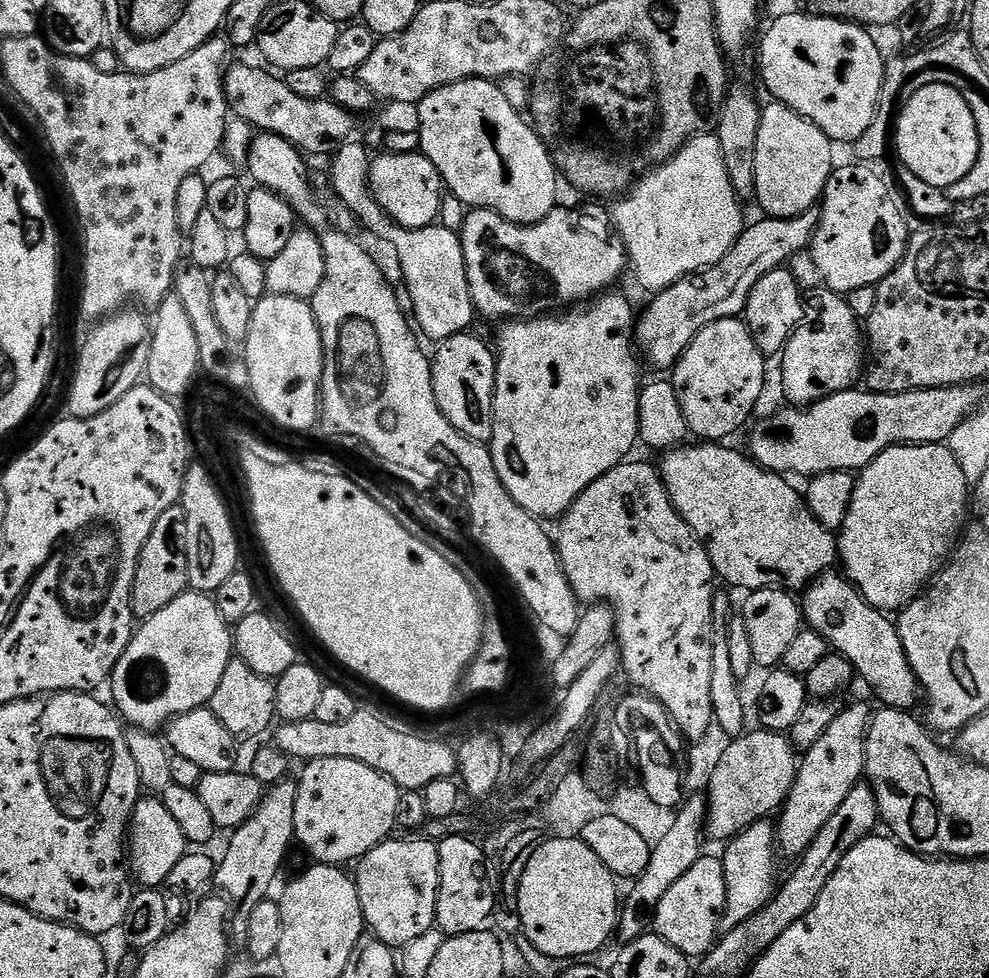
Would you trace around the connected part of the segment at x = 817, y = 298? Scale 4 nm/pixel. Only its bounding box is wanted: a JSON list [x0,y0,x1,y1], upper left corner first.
[780,287,866,406]

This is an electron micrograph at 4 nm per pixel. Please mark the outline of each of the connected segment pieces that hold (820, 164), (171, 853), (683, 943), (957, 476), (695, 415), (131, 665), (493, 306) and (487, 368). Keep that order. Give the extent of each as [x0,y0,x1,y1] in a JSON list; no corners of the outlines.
[[755,102,834,220],[126,798,189,890],[654,855,726,958],[838,444,970,614],[670,319,766,442],[110,592,234,729],[460,206,629,322],[432,330,496,442]]

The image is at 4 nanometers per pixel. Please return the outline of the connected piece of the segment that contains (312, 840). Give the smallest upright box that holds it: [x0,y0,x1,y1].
[294,758,401,866]

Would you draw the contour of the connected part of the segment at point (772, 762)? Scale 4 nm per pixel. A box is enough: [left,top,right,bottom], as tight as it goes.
[706,730,798,842]

